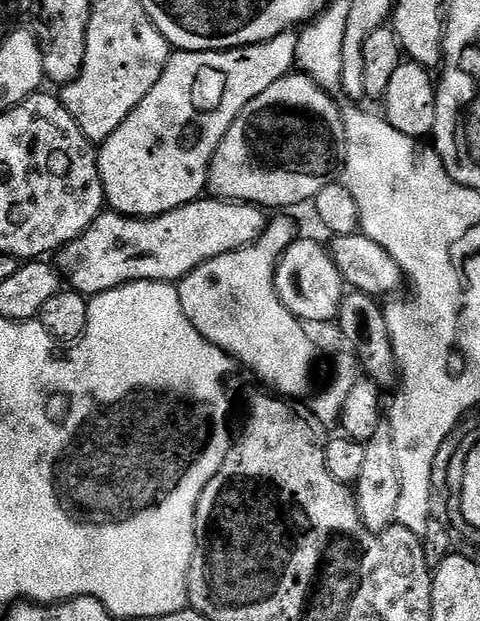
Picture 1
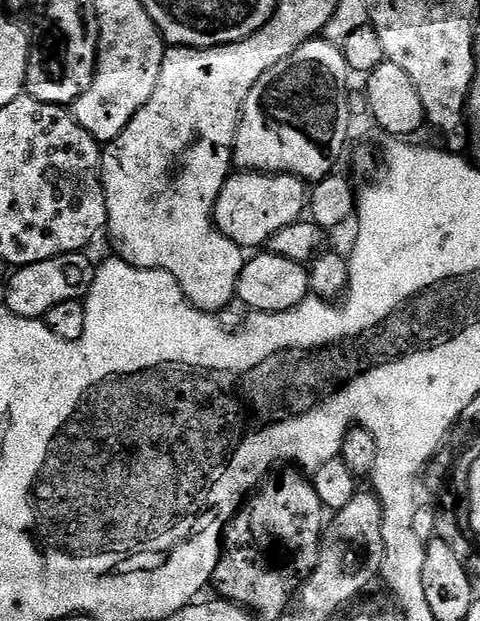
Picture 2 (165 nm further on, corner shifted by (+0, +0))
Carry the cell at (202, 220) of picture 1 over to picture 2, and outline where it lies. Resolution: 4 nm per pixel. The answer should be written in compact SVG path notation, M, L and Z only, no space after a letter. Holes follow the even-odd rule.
M240 170L229 175L222 186L212 218L221 234L230 238L233 244L245 250L260 250L274 238L274 234L278 234L278 230L286 230L286 226L301 219L309 204L309 185L297 176L278 176Z

